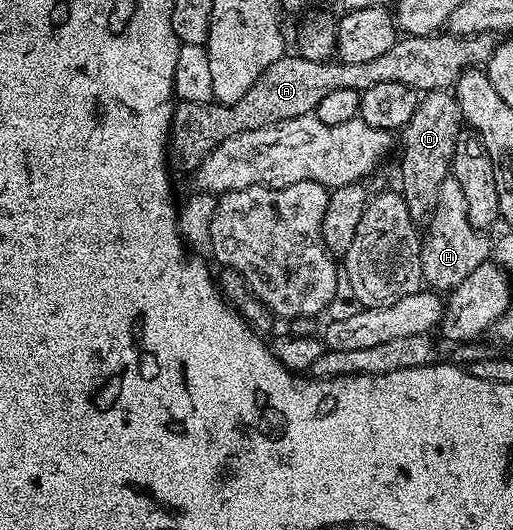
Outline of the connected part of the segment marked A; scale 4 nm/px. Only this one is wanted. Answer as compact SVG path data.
M445 32L431 35L404 35L384 54L366 62L343 63L338 60L308 60L300 54L286 54L276 60L257 79L255 86L234 104L204 104L203 102L177 102L173 106L173 122L169 126L168 155L189 174L207 158L215 146L243 134L247 130L266 128L291 118L316 113L319 101L331 90L356 88L365 91L380 82L402 82L418 92L444 88L452 89L457 79L474 66L484 65L493 56L495 40L492 35L464 38Z

